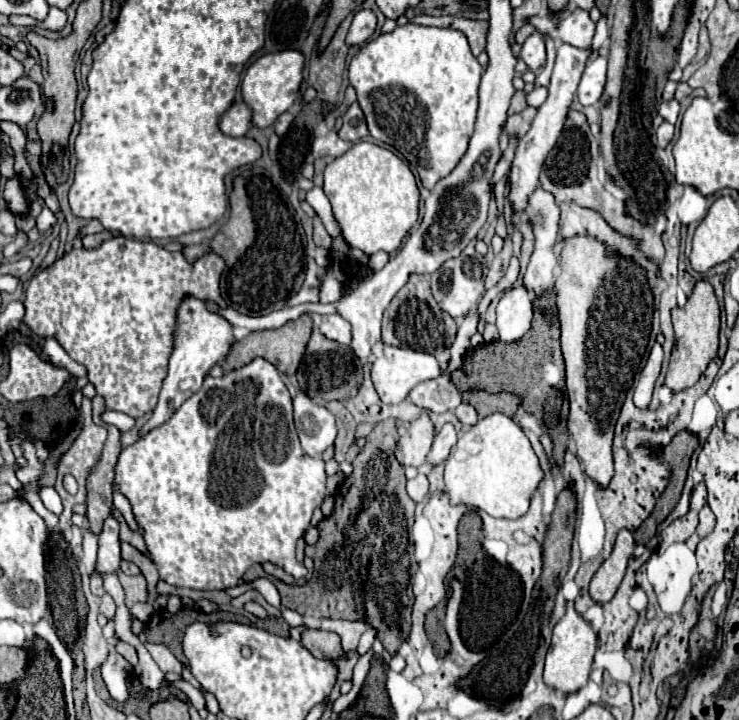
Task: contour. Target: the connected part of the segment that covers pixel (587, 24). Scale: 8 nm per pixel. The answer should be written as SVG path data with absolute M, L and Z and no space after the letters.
M571 5L571 9L573 13L569 13L565 19L559 21L559 29L555 29L551 23L549 29L545 29L545 33L549 33L553 39L567 41L579 49L589 49L591 39L595 35L595 23L591 21L589 13L577 9L577 5Z

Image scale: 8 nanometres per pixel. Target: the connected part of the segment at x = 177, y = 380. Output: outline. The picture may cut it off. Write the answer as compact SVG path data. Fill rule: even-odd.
M187 297L181 301L179 311L177 311L177 329L173 335L173 351L169 357L169 369L167 369L167 377L161 387L159 403L153 409L151 419L139 431L139 437L149 433L151 429L163 425L181 407L183 401L187 401L193 393L197 393L201 389L201 381L211 371L211 367L227 355L231 341L233 341L231 325L223 317L207 311L203 301L199 301L195 297Z

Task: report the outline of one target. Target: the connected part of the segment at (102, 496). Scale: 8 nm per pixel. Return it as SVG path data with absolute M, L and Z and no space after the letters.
M113 425L107 427L109 437L105 441L101 459L87 477L87 519L89 527L95 533L101 533L101 525L107 517L111 517L111 505L113 505L113 493L111 493L111 477L113 467L117 463L117 457L121 453L121 431Z

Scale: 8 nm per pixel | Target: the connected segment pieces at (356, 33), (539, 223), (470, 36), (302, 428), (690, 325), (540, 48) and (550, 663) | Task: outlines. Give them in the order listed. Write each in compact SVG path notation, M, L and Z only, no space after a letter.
M361 9L355 13L353 17L353 23L349 27L349 33L347 33L347 39L345 43L351 47L351 45L361 45L365 43L367 39L371 39L371 35L375 33L375 25L377 25L377 17L373 11L369 9Z
M537 187L529 195L529 205L525 207L523 215L529 219L529 223L533 227L533 235L535 235L535 249L533 249L531 261L527 265L523 283L531 295L541 295L547 287L553 285L553 273L559 263L559 247L557 247L557 243L559 243L559 205L549 191Z
M421 15L419 19L411 19L417 25L433 25L433 27L449 27L449 29L457 29L461 33L465 33L473 55L477 57L483 49L485 49L485 33L487 33L487 21L471 21L465 17L455 17L455 15L447 15L447 17L427 17Z
M297 393L293 397L293 415L303 451L307 455L319 457L329 445L333 445L337 435L335 417L323 405L317 405L307 395Z
M697 281L693 287L693 293L687 299L687 305L683 309L675 307L671 309L673 327L675 327L675 347L671 353L665 385L673 391L683 391L687 387L693 387L703 371L707 369L709 361L717 355L719 345L719 303L713 293L713 287L709 281Z
M533 31L527 37L527 41L521 47L521 55L519 57L527 63L527 67L531 71L537 71L539 67L545 65L547 53L545 53L545 37L543 37L541 31Z
M567 603L565 617L553 629L553 641L551 641L551 647L547 653L547 661L545 661L545 675L543 675L545 683L563 693L573 693L573 691L581 689L589 679L595 649L597 649L597 633L573 609L573 603Z

